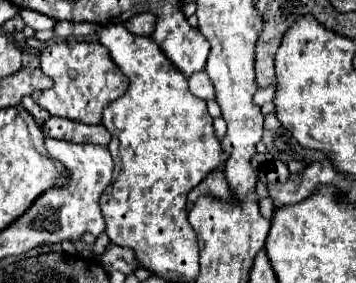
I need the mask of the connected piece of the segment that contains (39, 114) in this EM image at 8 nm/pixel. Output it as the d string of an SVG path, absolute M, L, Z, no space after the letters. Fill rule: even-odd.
M25 96L23 98L23 102L21 102L23 106L25 106L25 110L39 122L39 124L43 124L47 118L49 118L49 112L47 110L43 110L41 106L37 106L33 100L31 100L31 96Z

